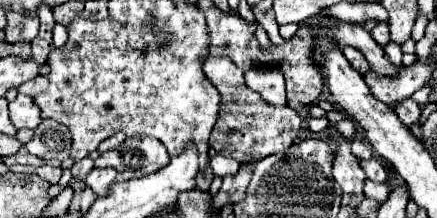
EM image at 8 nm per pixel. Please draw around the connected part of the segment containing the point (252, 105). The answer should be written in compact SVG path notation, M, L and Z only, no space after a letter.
M206 57L202 69L222 97L218 121L210 137L210 145L220 155L232 157L240 163L248 163L274 153L282 153L296 141L296 135L302 127L302 117L288 107L274 107L266 103L260 93L252 91L246 85L242 71L228 57Z

